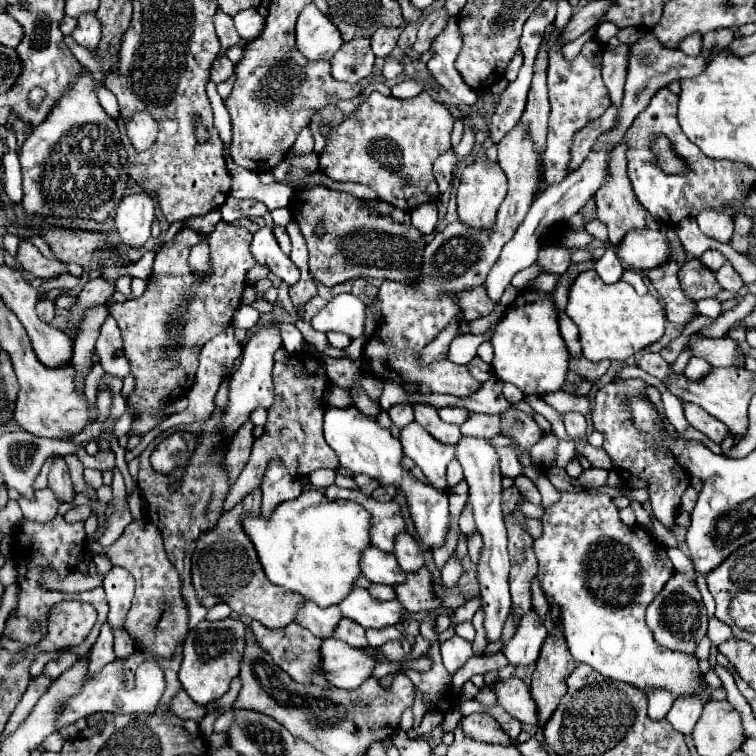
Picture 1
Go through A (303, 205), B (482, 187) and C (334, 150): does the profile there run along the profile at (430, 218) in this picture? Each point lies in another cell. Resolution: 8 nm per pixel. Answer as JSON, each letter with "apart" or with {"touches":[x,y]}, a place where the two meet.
{"A":{"touches":[417,229]},"B":"apart","C":{"touches":[424,204]}}

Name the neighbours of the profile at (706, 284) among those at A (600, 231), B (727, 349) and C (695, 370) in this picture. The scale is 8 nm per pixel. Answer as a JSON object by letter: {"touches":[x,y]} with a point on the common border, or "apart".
{"A":"apart","B":"apart","C":"apart"}

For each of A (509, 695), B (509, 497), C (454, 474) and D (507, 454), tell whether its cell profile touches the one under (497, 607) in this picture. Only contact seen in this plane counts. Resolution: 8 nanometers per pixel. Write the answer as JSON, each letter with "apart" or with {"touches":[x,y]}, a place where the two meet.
{"A":"apart","B":{"touches":[501,503]},"C":{"touches":[461,467]},"D":{"touches":[499,463]}}

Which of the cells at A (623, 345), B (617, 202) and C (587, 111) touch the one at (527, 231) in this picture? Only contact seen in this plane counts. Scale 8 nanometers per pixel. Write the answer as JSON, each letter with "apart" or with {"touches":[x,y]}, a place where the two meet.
{"A":"apart","B":{"touches":[608,172]},"C":{"touches":[560,181]}}

